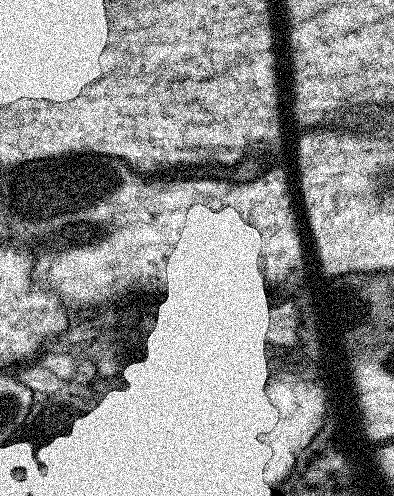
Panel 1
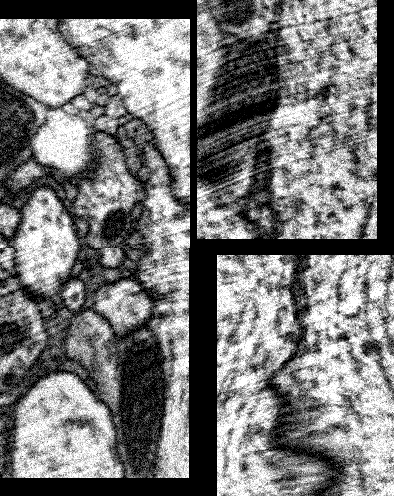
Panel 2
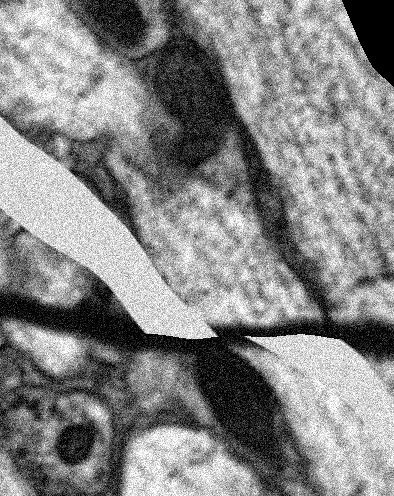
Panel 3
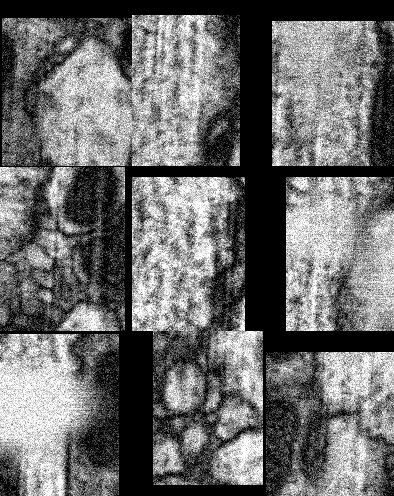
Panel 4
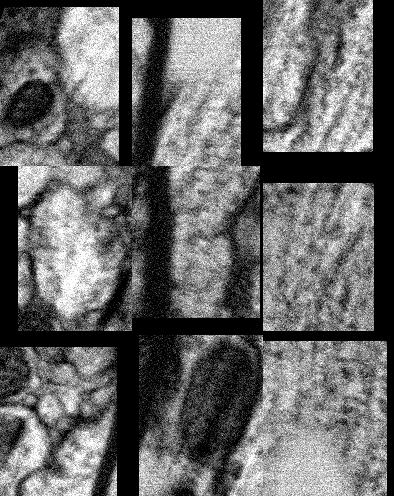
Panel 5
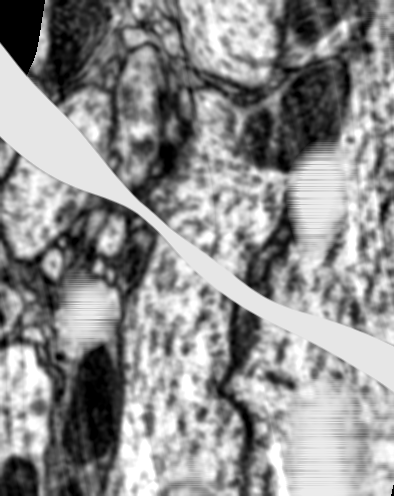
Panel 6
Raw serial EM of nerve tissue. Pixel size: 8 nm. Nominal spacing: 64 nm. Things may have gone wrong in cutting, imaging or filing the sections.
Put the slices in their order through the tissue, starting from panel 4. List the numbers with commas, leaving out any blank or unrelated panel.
4, 1, 5, 6, 3, 2

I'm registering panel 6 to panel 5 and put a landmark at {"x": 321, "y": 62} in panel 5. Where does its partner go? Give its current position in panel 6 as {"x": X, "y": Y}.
{"x": 252, "y": 494}

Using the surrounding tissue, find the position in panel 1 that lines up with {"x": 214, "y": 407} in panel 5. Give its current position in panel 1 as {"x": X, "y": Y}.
{"x": 57, "y": 189}

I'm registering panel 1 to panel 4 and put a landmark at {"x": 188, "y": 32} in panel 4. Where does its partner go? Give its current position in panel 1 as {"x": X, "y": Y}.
{"x": 158, "y": 257}

